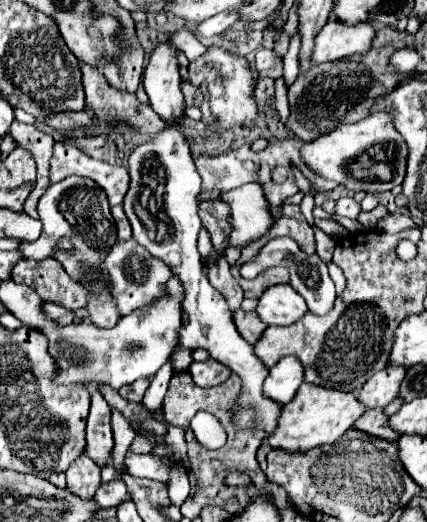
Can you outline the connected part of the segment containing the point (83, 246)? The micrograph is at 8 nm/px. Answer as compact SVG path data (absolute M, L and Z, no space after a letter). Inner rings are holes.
M80 182L74 194L72 192L60 194L60 190L58 190L58 194L56 194L58 198L54 204L46 204L46 196L40 198L38 214L40 214L44 228L42 228L42 234L36 242L20 246L20 250L24 252L24 258L42 260L46 256L54 256L76 282L80 282L80 284L86 282L82 266L90 264L96 268L104 260L104 256L108 254L110 246L116 242L116 224L114 224L114 218L110 216L110 206L108 206L106 194L100 192L96 184L92 188L94 188L92 192L88 188L84 190L84 182ZM78 190L84 190L84 192L78 192ZM62 206L66 206L66 210L62 210ZM64 236L70 238L72 244L76 246L72 252L58 252L54 248L54 244Z

